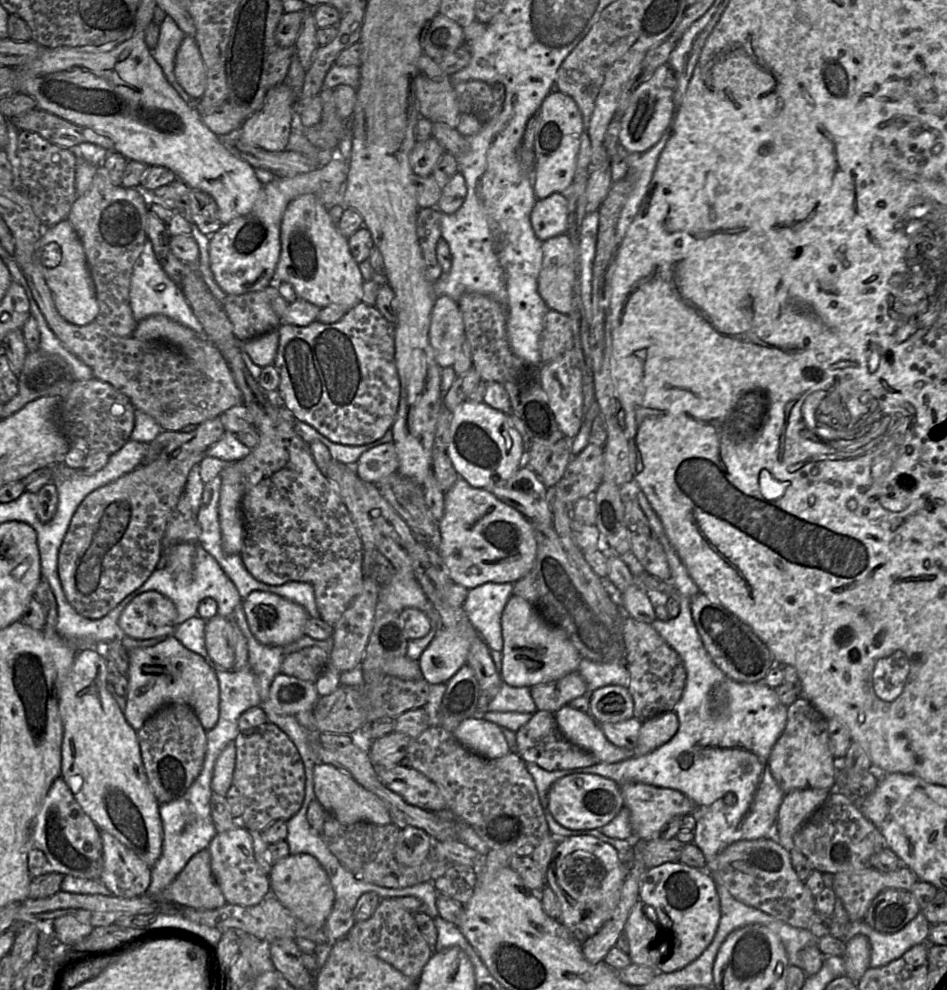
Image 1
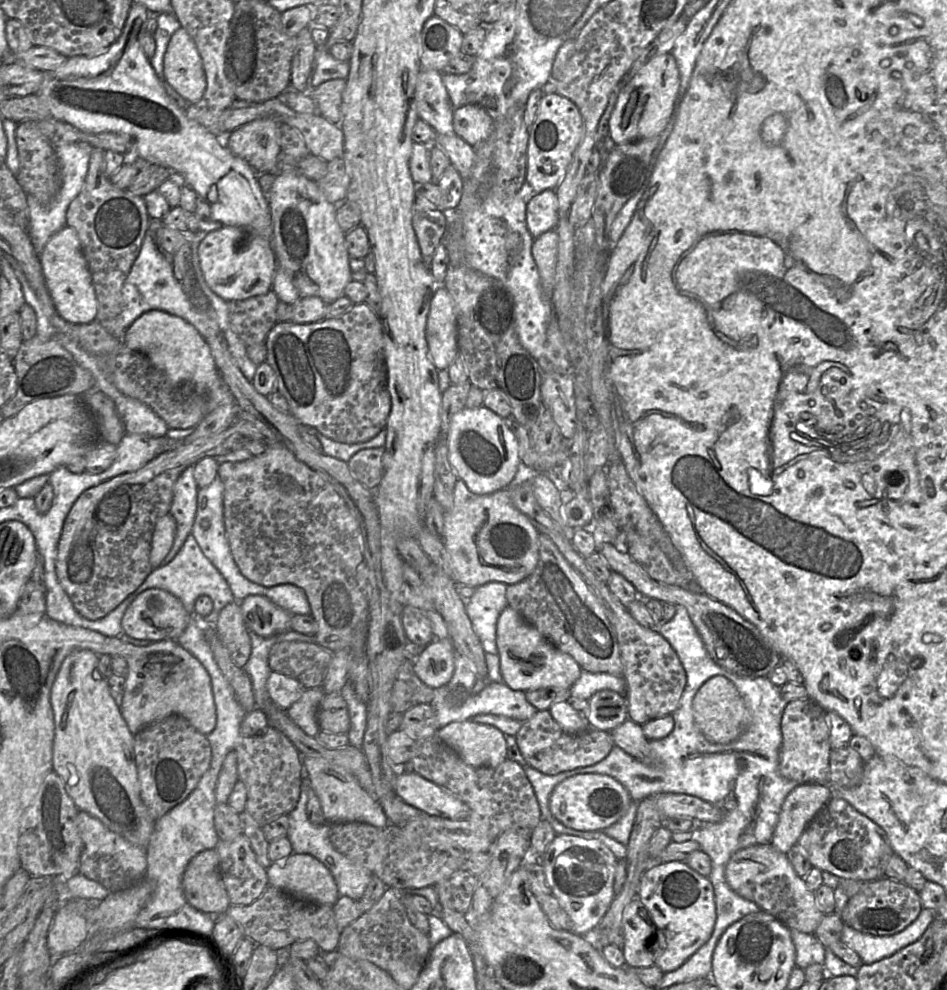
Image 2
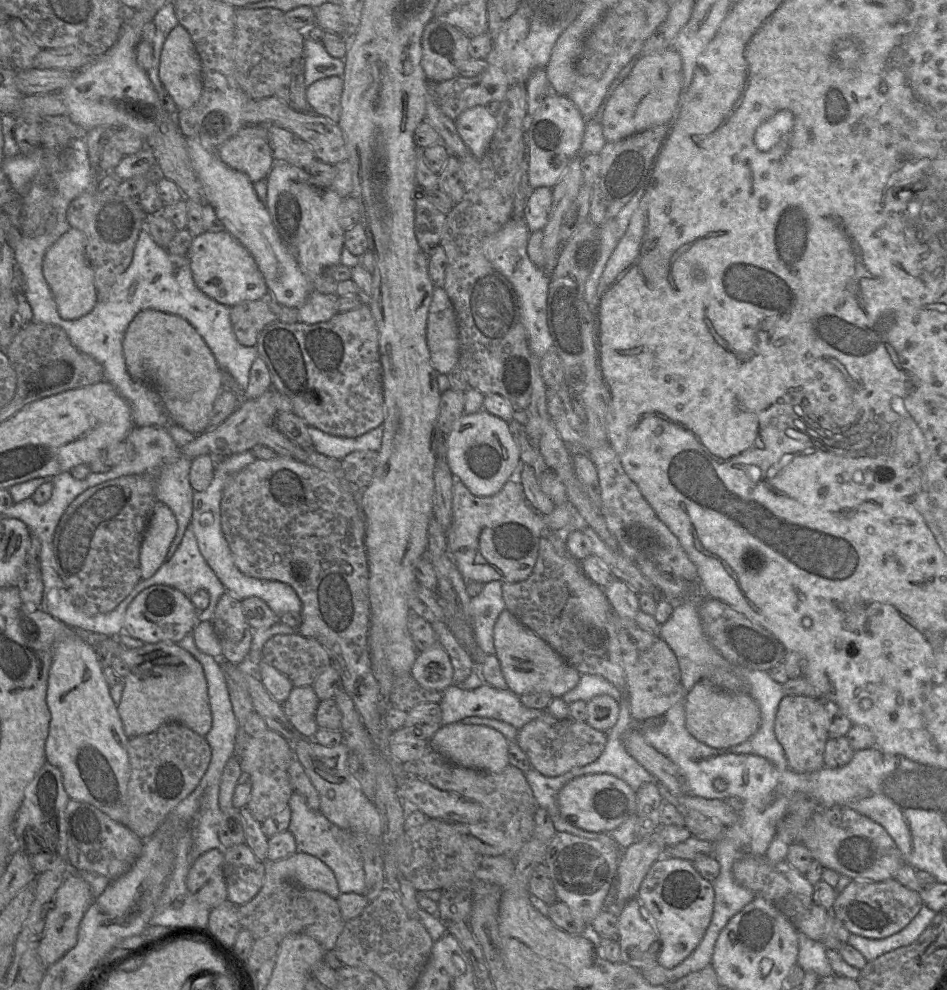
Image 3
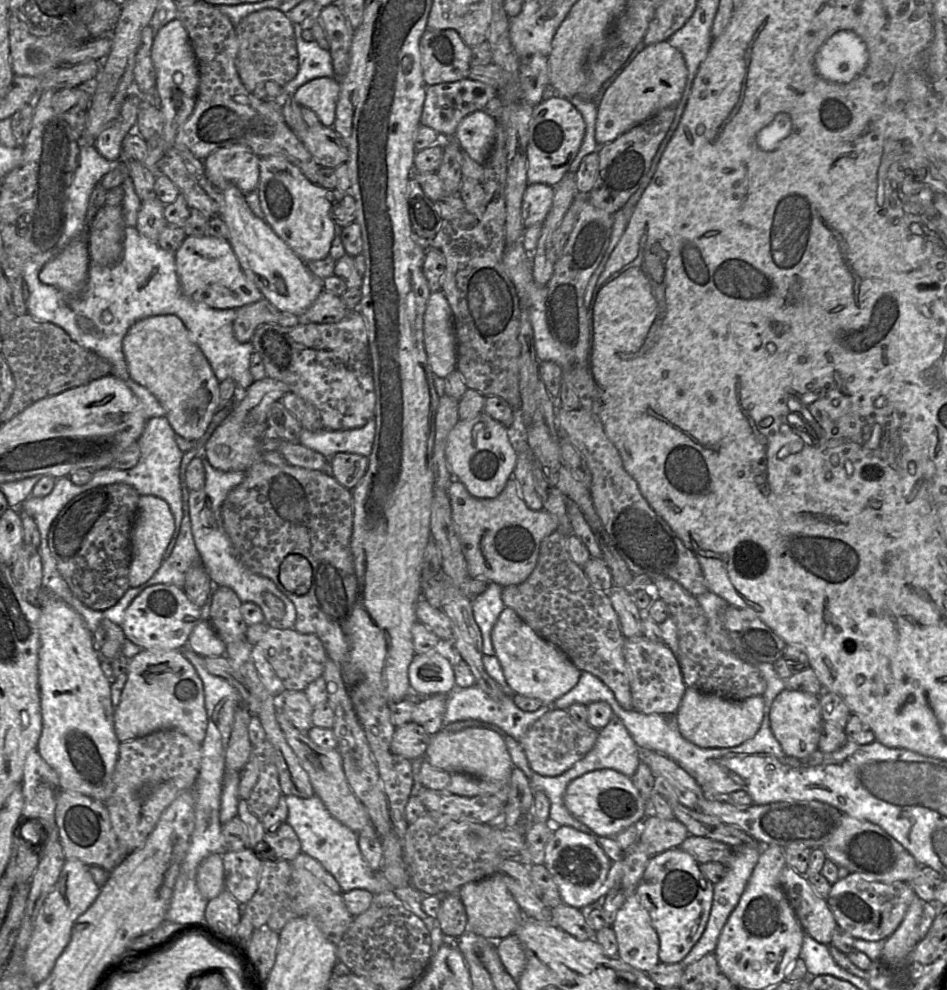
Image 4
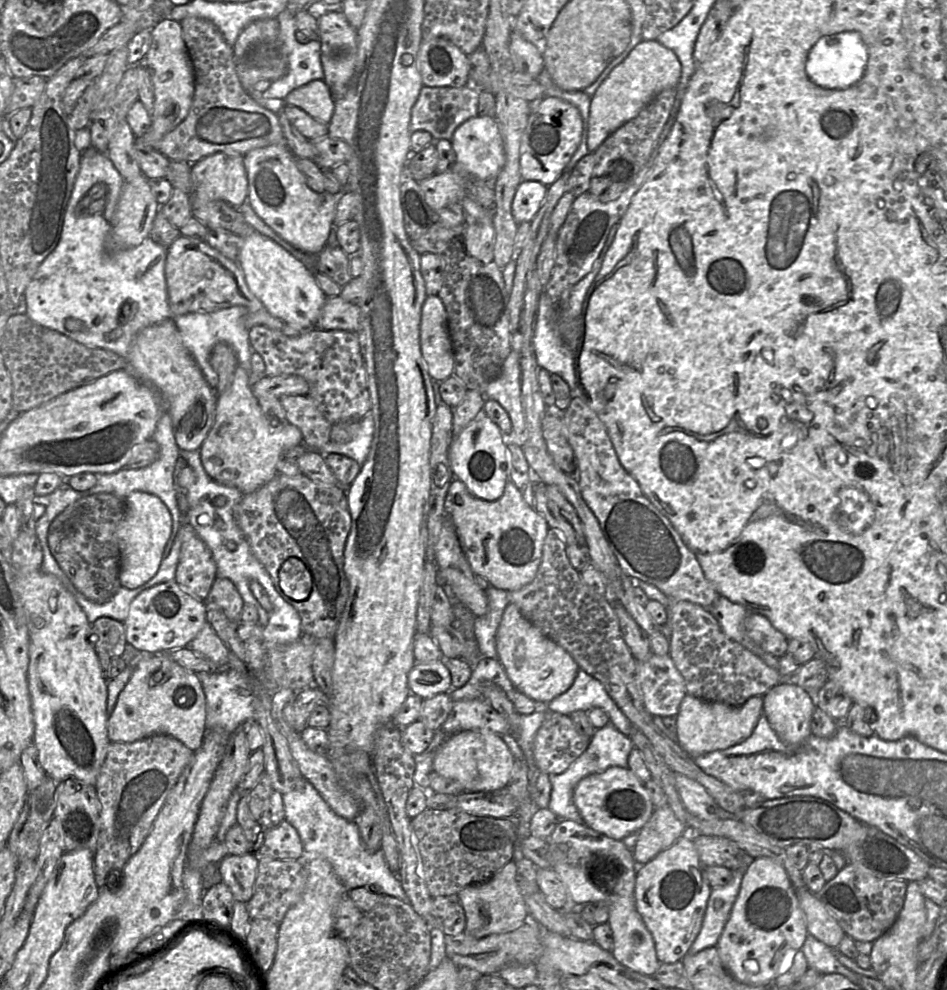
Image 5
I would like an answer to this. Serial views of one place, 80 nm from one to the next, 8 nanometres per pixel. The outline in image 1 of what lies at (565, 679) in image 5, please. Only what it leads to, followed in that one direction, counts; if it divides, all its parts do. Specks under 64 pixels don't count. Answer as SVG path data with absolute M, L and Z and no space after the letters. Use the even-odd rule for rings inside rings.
M512 594L501 616L503 637L501 679L513 687L532 687L578 671L581 655L559 628L549 624L524 598Z

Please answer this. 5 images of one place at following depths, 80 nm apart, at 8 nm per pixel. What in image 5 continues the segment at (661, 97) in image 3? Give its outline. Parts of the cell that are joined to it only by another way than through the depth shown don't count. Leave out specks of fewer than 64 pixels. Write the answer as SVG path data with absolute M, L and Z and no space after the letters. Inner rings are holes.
M642 40L639 42L629 53L624 61L617 65L608 75L608 77L603 81L603 83L598 87L595 94L592 96L590 105L590 116L588 121L588 149L589 152L594 152L614 131L616 131L620 126L628 122L629 120L635 118L641 110L660 92L669 88L677 87L682 73L681 63L677 55L669 48L665 47L657 40Z

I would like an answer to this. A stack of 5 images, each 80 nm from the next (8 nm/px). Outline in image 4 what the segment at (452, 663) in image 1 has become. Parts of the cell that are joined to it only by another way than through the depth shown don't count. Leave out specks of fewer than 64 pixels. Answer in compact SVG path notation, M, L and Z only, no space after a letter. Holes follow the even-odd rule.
M438 649L415 654L409 669L410 690L423 695L448 695L455 689L455 676L449 660Z

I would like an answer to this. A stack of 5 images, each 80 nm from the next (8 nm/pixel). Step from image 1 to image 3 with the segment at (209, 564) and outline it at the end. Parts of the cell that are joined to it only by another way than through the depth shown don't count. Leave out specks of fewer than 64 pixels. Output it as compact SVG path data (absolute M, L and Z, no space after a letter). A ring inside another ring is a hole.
M191 522L172 558L164 562L152 577L141 580L136 586L139 587L139 592L142 592L144 589L154 585L170 586L179 590L188 598L200 589L206 590L209 594L209 605L205 610L198 612L198 620L199 622L212 622L216 604L226 592L226 589L201 555Z

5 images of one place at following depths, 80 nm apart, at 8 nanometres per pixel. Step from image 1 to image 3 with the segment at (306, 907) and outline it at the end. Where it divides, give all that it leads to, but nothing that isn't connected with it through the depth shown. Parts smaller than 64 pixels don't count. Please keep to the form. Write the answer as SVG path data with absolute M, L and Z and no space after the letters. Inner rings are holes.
M296 852L284 859L266 863L266 872L337 899L339 887L332 870L310 854Z

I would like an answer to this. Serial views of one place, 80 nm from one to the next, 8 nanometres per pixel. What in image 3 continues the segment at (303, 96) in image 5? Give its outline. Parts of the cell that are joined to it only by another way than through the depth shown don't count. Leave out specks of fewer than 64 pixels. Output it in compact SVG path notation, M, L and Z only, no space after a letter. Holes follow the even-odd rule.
M331 76L306 88L306 100L313 113L338 123L341 113L343 77Z

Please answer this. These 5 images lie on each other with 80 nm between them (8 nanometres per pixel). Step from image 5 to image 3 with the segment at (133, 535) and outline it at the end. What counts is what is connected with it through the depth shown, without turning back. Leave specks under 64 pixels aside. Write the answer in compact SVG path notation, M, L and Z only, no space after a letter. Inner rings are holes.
M157 501L141 544L142 580L152 577L164 563L176 532L177 522L173 512L166 504Z

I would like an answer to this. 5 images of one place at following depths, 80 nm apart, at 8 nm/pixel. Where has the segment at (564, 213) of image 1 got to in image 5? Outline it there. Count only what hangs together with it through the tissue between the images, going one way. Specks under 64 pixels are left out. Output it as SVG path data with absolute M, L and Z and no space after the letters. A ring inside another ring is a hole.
M521 181L512 202L512 214L518 225L534 219L546 198L547 190L548 186L539 181Z

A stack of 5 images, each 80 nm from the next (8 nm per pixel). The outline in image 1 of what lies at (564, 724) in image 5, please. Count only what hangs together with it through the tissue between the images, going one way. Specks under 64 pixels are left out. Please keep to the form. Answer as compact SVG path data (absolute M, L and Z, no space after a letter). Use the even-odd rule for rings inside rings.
M537 710L516 732L518 755L524 762L534 763L546 771L582 768L600 763L590 752L570 742L561 732L554 713Z

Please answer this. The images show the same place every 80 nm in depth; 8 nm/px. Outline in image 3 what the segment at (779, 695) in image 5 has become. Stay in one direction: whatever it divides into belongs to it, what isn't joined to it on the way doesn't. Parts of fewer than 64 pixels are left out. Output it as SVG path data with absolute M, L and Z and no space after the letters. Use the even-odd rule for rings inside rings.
M785 695L778 706L774 731L789 767L798 773L813 772L824 767L825 745L829 738L823 698Z

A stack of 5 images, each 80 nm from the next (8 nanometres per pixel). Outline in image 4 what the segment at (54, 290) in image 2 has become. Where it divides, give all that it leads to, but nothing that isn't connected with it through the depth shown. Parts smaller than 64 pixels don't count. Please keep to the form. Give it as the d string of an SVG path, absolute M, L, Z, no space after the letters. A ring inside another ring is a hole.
M77 237L43 266L39 279L67 295L77 297L87 281L89 264L86 237Z

